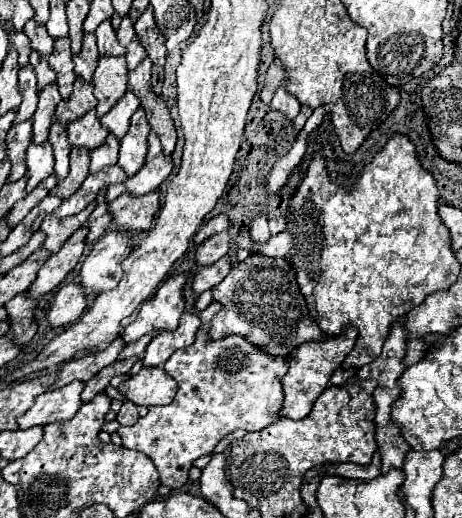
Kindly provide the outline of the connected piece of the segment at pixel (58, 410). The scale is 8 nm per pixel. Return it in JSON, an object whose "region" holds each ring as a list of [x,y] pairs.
{"region":[[[71,382],[63,388],[43,392],[41,396],[37,396],[35,404],[21,418],[17,418],[19,430],[69,420],[81,408],[79,394],[83,392],[83,388],[83,382]]]}

